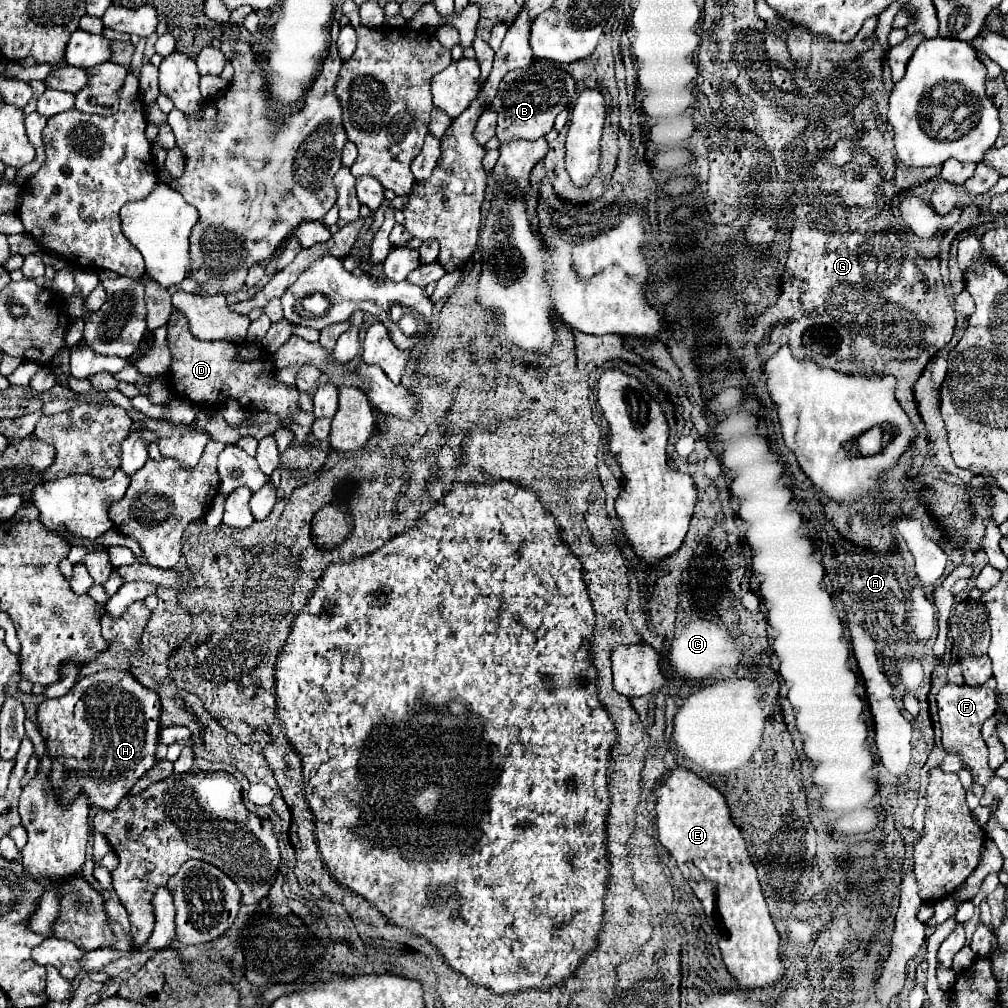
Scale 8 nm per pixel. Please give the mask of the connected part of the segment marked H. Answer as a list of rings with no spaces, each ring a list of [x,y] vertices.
[[[108,669],[82,677],[66,695],[58,699],[46,699],[38,707],[38,727],[52,759],[50,783],[56,793],[56,801],[68,805],[84,791],[88,805],[104,811],[114,811],[136,785],[136,781],[142,779],[158,761],[156,745],[160,735],[160,699],[154,691],[140,685],[130,671]]]

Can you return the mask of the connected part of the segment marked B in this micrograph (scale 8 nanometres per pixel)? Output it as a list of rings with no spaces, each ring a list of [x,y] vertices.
[[[536,59],[526,69],[510,71],[500,81],[496,99],[490,105],[498,113],[496,137],[500,139],[500,143],[510,143],[516,139],[534,141],[544,137],[554,127],[556,115],[564,107],[568,107],[572,95],[574,95],[574,79],[552,61]]]

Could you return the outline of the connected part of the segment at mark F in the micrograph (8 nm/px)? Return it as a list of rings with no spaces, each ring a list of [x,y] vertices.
[[[948,683],[938,693],[938,717],[940,717],[940,727],[942,727],[942,747],[948,753],[956,753],[962,759],[964,767],[972,773],[974,781],[978,781],[982,785],[986,785],[994,773],[988,767],[988,751],[986,751],[986,743],[980,735],[980,729],[982,729],[982,723],[994,715],[994,711],[996,711],[996,693],[992,689],[988,689],[986,685],[970,687],[970,685]]]

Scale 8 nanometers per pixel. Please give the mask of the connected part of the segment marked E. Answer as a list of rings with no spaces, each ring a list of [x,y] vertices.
[[[674,769],[656,787],[658,839],[676,859],[684,879],[702,901],[708,923],[718,935],[718,945],[728,971],[744,987],[770,985],[780,971],[780,937],[770,919],[756,867],[746,851],[740,829],[730,819],[730,809],[720,791],[692,771]]]

